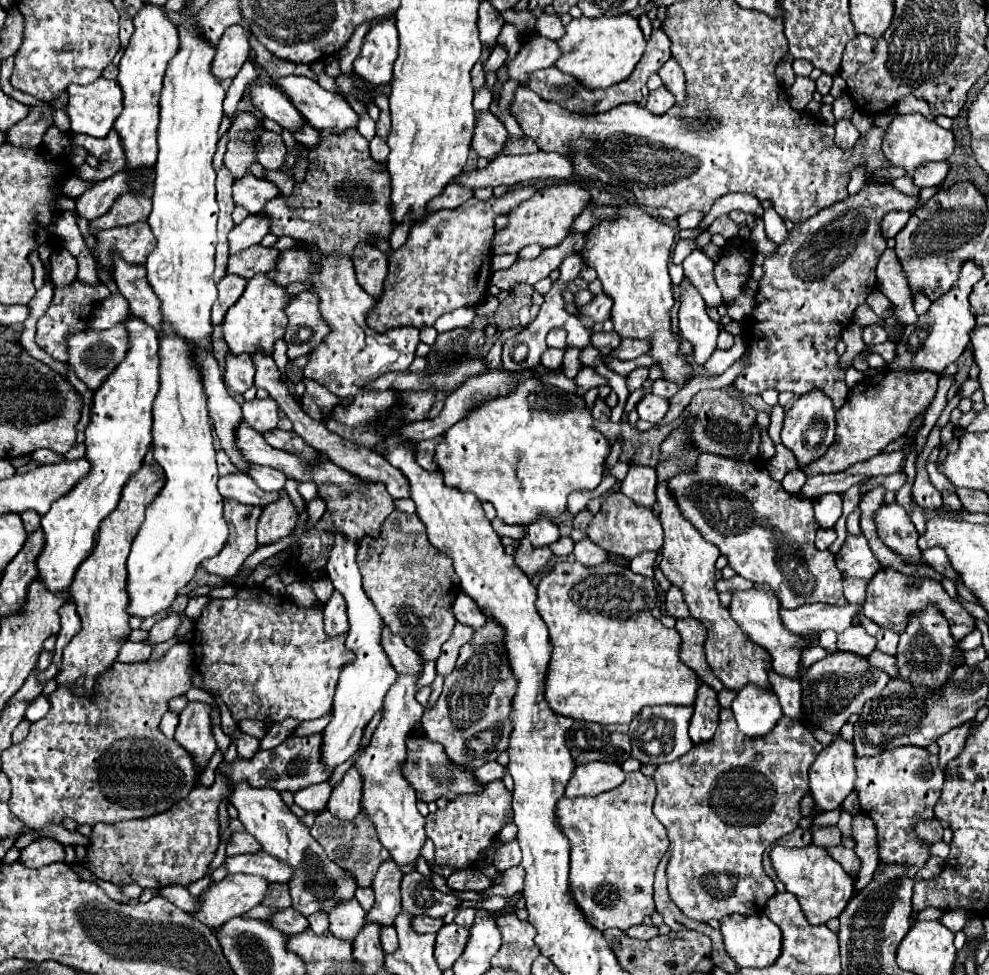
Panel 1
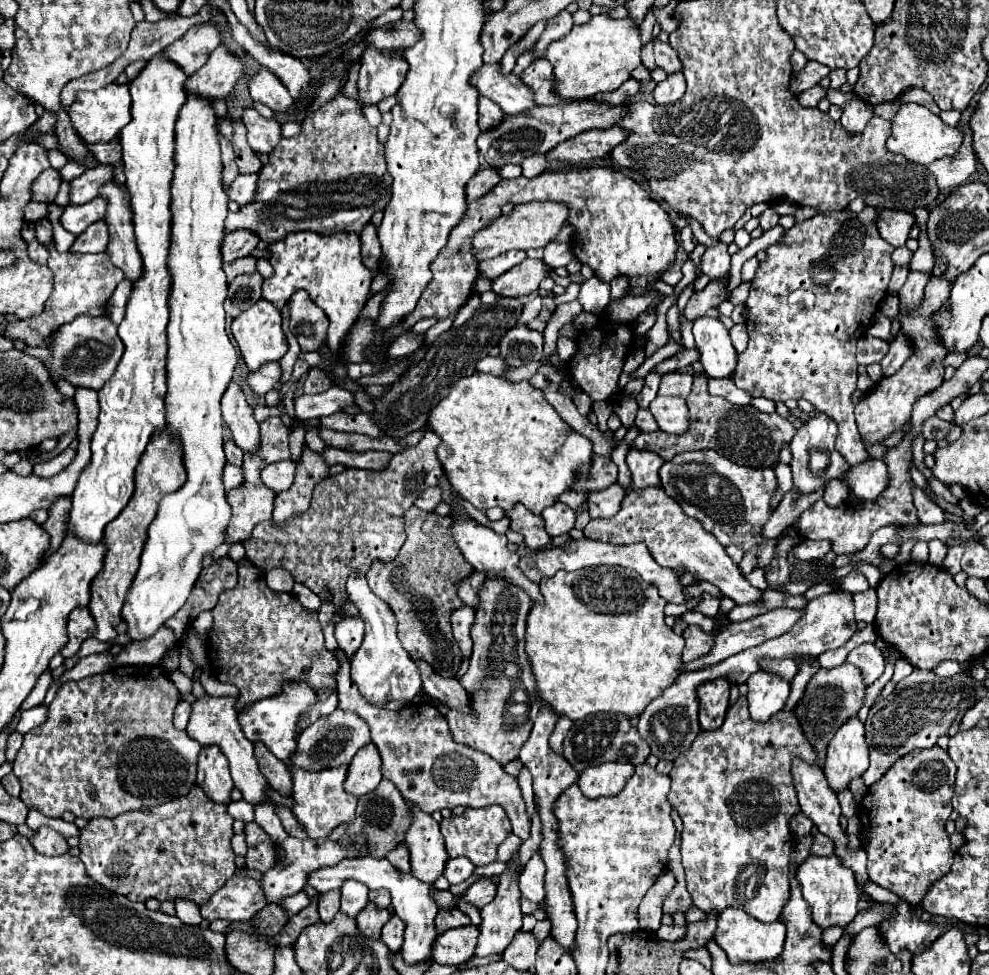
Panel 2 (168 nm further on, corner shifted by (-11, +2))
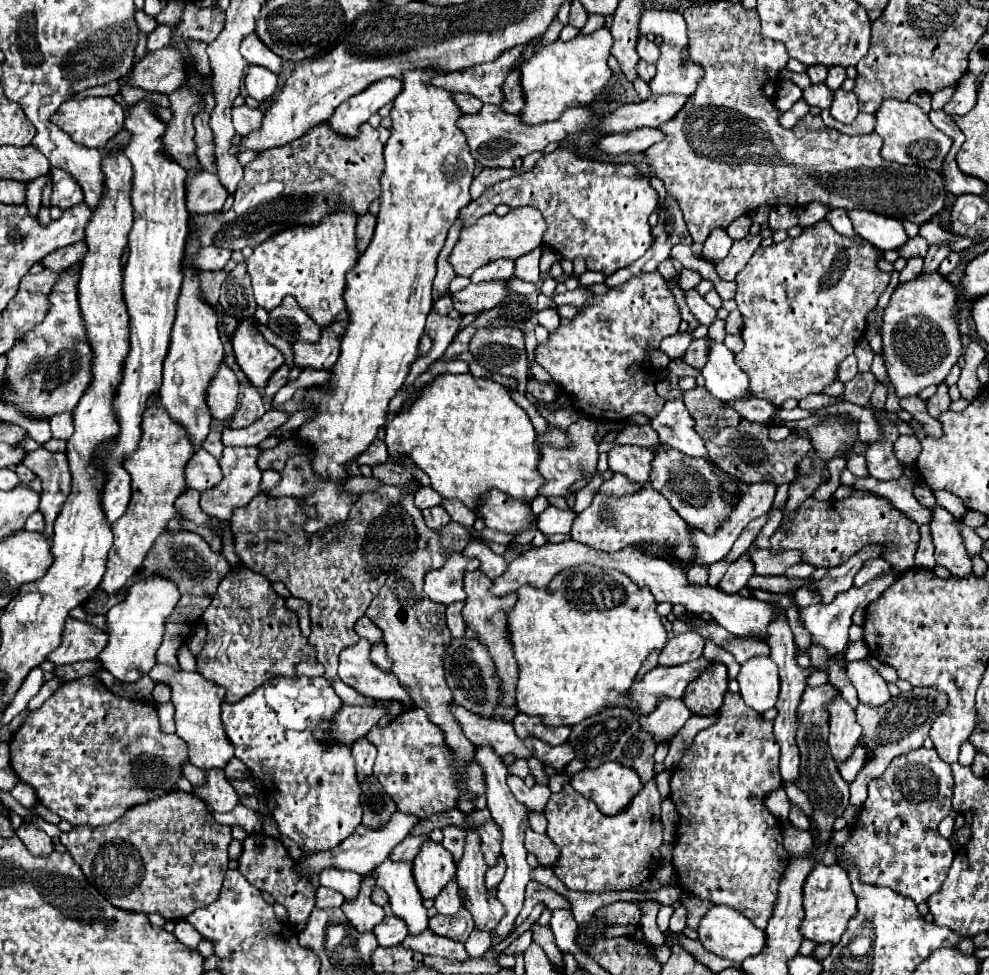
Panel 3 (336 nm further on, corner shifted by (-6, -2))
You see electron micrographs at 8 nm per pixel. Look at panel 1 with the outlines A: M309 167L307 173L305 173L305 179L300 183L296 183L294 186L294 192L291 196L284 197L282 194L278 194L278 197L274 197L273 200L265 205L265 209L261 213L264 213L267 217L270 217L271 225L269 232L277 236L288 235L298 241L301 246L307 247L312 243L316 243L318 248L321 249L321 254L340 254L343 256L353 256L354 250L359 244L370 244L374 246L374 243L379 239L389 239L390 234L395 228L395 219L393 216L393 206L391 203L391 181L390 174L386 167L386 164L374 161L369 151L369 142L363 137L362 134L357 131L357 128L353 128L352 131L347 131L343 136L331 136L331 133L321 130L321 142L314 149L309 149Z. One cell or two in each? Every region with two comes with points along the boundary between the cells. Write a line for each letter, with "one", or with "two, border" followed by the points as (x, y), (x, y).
A: one

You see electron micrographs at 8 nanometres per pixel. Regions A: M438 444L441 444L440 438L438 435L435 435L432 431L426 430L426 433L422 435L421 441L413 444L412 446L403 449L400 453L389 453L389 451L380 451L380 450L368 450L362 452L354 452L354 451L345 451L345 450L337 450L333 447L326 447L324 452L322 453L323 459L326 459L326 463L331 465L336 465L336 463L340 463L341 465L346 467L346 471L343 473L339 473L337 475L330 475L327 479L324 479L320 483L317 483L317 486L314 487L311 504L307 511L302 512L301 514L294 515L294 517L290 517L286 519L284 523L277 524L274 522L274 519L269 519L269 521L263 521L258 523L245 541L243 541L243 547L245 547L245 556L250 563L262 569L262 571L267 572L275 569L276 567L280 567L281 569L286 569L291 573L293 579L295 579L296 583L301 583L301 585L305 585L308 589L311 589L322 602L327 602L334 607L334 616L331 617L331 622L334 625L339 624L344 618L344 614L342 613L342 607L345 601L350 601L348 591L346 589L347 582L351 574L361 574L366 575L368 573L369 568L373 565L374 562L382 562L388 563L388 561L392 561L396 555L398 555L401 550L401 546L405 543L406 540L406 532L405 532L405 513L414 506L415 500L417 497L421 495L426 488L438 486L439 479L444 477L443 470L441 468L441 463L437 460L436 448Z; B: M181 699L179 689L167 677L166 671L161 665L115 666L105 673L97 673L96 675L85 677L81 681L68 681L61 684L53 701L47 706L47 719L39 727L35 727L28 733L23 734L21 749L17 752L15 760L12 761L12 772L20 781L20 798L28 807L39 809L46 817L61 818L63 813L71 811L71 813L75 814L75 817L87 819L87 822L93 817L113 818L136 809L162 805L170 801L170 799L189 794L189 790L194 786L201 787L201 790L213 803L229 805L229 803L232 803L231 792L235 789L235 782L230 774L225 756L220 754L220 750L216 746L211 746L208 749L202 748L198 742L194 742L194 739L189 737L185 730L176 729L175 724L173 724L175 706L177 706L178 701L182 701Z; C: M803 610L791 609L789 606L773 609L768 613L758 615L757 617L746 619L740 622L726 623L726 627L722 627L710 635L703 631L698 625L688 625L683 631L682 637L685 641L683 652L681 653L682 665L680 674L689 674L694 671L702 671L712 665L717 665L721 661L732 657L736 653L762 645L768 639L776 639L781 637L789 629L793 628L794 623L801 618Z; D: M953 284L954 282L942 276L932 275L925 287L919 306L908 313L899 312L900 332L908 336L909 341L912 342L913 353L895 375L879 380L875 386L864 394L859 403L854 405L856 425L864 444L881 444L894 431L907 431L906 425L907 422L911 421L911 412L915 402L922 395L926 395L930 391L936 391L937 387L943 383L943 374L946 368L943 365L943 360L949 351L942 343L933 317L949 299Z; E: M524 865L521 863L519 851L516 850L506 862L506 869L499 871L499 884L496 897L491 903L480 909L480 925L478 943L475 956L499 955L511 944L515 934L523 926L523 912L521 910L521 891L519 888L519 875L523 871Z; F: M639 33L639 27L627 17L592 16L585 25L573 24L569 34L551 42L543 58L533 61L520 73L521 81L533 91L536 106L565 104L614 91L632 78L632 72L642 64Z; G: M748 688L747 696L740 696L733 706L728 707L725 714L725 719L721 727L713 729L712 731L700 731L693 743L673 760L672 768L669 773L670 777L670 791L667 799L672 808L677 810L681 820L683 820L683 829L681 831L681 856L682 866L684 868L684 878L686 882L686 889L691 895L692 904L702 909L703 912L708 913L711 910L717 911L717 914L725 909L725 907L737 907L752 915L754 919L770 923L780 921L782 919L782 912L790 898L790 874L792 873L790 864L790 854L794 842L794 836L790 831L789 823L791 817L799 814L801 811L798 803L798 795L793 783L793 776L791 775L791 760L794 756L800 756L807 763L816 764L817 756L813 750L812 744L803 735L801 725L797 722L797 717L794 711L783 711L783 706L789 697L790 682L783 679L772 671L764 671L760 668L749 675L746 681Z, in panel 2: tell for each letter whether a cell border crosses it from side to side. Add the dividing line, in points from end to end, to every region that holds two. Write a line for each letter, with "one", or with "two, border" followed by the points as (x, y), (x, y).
A: two, border (393, 454), (383, 469), (346, 468)
B: two, border (202, 748), (197, 756), (196, 785)
C: two, border (714, 634), (713, 644), (705, 654), (682, 662)
D: one
E: one
F: two, border (543, 58), (551, 66), (552, 89), (566, 101)
G: two, border (747, 696), (747, 708), (750, 715), (757, 721), (764, 721), (778, 710), (782, 710)

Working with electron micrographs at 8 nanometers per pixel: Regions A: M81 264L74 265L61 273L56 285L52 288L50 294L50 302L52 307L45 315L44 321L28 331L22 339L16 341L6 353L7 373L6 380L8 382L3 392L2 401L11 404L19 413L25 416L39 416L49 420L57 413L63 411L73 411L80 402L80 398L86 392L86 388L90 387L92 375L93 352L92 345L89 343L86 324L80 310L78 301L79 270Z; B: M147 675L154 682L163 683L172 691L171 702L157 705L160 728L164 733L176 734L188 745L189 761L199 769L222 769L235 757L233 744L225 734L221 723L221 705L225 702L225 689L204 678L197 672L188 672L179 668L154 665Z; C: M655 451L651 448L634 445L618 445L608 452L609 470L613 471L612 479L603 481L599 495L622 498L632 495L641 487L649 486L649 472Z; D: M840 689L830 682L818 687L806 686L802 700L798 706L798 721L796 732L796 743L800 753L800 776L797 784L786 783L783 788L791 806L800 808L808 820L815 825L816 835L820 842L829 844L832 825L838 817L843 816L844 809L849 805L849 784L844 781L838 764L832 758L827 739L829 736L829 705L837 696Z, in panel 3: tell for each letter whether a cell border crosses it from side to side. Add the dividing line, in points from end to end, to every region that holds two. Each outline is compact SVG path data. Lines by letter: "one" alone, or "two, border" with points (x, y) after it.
A: one
B: two, border (172, 702), (173, 718), (175, 733)
C: two, border (613, 472), (619, 472), (641, 486)
D: two, border (796, 784), (808, 797), (813, 807), (810, 815), (812, 821)

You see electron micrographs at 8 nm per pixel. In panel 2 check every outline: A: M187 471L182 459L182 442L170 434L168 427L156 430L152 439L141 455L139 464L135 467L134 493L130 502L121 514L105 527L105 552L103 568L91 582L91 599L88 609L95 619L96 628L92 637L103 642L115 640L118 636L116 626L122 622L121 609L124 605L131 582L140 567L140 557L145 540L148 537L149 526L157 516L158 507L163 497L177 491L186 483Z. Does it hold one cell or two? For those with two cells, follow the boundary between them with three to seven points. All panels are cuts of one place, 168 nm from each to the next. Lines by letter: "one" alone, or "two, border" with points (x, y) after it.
A: one

